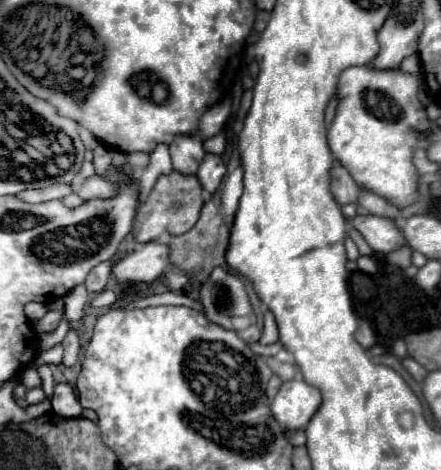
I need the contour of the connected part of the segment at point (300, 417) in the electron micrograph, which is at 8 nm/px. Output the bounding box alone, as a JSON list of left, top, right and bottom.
[271,379,321,431]

